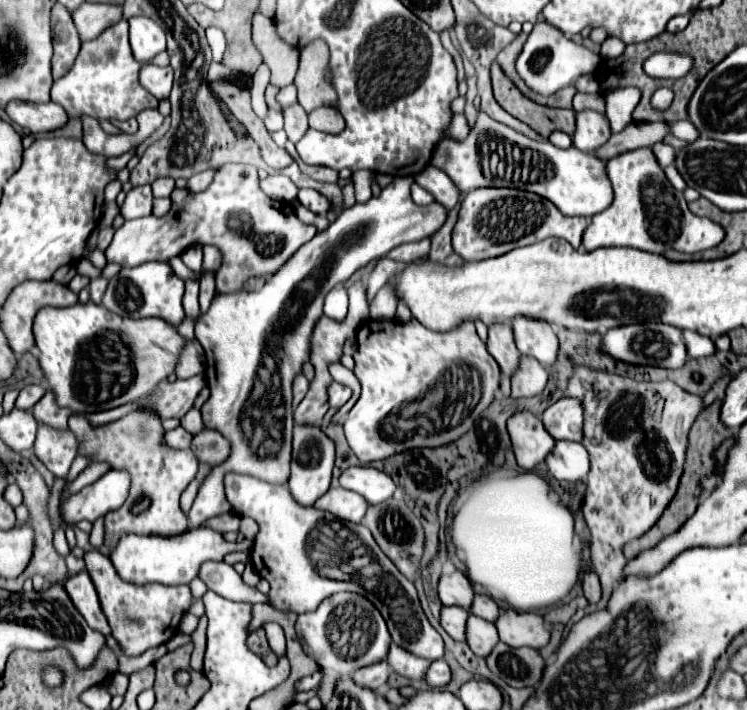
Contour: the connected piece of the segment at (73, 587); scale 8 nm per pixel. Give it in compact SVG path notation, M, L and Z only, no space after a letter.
M78 572L64 586L68 588L68 594L72 596L72 602L76 604L80 614L86 618L90 628L102 632L104 636L110 634L110 626L108 626L108 620L106 620L106 616L100 608L98 592L92 584L90 574L88 572Z

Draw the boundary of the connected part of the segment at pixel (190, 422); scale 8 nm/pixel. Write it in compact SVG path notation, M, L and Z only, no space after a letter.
M195 406L184 415L184 420L180 420L180 424L182 424L192 436L196 436L196 434L200 434L200 432L204 430L204 422L202 422L200 410Z

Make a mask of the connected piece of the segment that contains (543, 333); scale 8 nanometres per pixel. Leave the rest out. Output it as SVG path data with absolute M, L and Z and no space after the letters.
M522 316L512 320L516 348L530 358L536 358L546 368L554 366L558 356L558 338L550 324L538 320L524 320Z

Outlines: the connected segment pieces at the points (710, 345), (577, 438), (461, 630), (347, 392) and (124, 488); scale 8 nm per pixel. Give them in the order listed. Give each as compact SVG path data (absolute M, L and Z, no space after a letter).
M684 330L682 332L682 338L684 338L684 344L686 344L686 350L688 350L688 356L690 358L706 358L710 354L714 354L714 342L706 336L700 336L696 332L688 332Z
M562 398L552 404L544 414L542 422L548 434L556 440L582 442L582 426L584 426L584 408L576 398Z
M442 606L442 622L440 624L456 642L466 642L466 620L468 620L468 612L464 612L464 608Z
M332 382L330 386L328 386L328 402L330 402L330 406L332 408L340 408L340 406L344 406L348 400L350 400L350 396L352 396L352 390L348 388L348 386L342 386L342 384L338 384L338 382Z
M110 470L100 480L84 486L78 494L66 500L64 520L68 524L76 524L80 520L96 522L126 502L128 488L130 474L126 470Z

